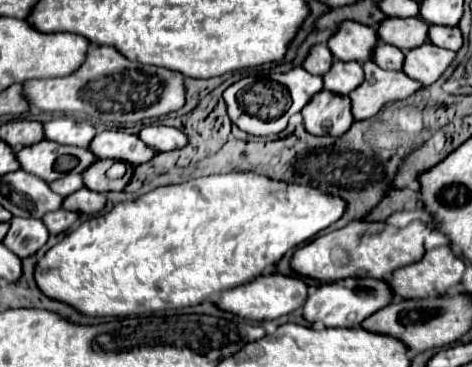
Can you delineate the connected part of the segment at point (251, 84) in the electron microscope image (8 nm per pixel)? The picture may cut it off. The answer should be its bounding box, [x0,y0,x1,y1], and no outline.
[224,67,322,135]

